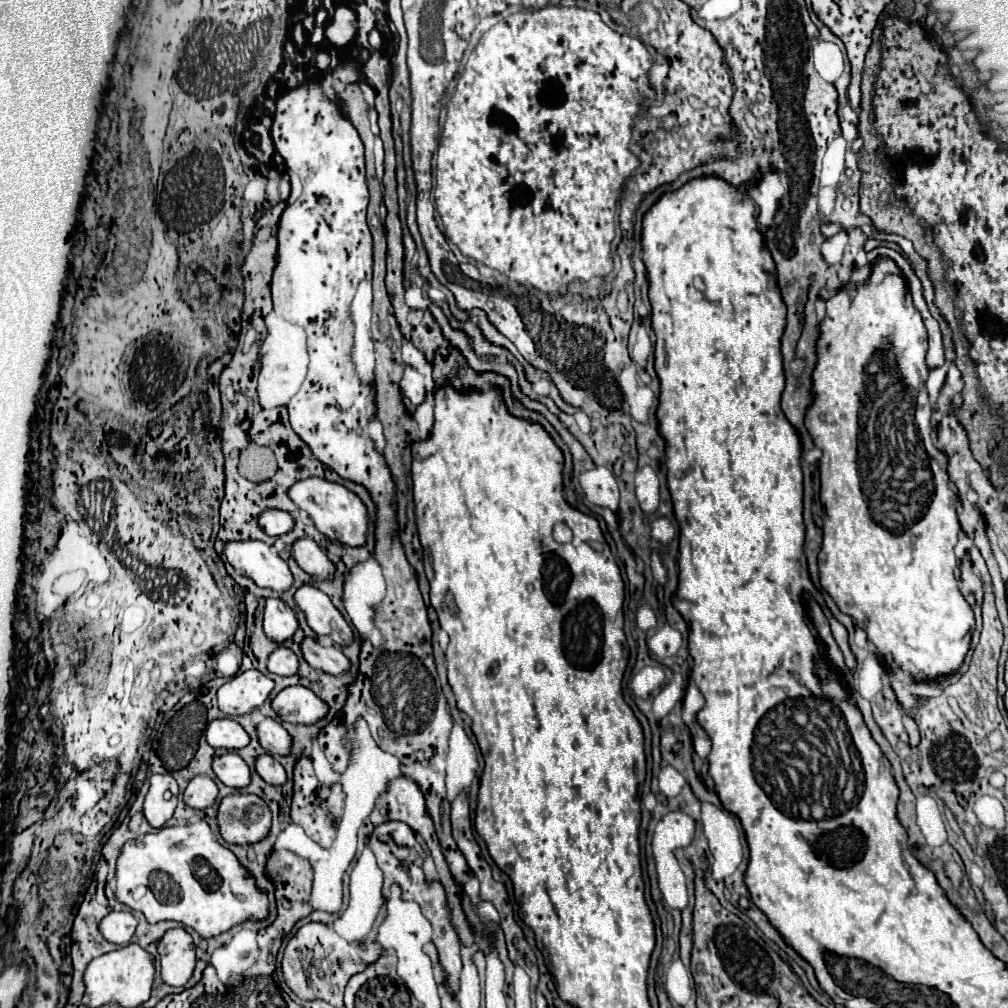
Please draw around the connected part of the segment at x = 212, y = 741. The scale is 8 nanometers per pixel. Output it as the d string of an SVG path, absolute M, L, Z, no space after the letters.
M232 718L210 722L206 730L206 740L212 748L224 750L240 750L250 744L250 736L246 734L246 730Z

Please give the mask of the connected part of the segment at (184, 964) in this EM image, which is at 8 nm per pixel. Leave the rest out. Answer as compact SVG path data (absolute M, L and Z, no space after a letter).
M184 928L168 930L158 942L158 952L162 962L162 980L170 986L184 986L192 978L196 966L192 936Z

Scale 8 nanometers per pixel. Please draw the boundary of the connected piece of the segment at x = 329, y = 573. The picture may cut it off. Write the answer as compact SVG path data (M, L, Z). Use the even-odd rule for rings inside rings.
M312 538L296 540L292 546L292 554L294 554L298 566L304 572L308 572L310 576L316 576L320 580L332 580L334 578L334 570L336 570L334 564L326 556L326 552L322 552L318 548L318 544Z

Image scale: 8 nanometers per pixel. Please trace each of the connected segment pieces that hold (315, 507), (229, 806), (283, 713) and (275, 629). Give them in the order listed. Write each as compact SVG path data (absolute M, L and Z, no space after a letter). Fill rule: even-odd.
M306 478L306 480L296 482L290 488L290 498L300 510L308 512L308 516L312 518L316 528L324 536L328 536L330 540L338 540L338 542L352 546L352 548L366 544L368 510L364 506L364 502L348 488L334 484L334 482L328 482L328 480L322 480L322 478Z
M230 794L218 810L220 834L228 844L254 844L270 832L270 810L252 794Z
M304 686L284 688L274 698L272 708L280 716L280 720L290 724L316 724L328 714L328 704Z
M268 598L266 600L266 612L264 612L266 636L270 640L282 644L288 638L292 638L296 630L298 630L296 614L280 598Z

